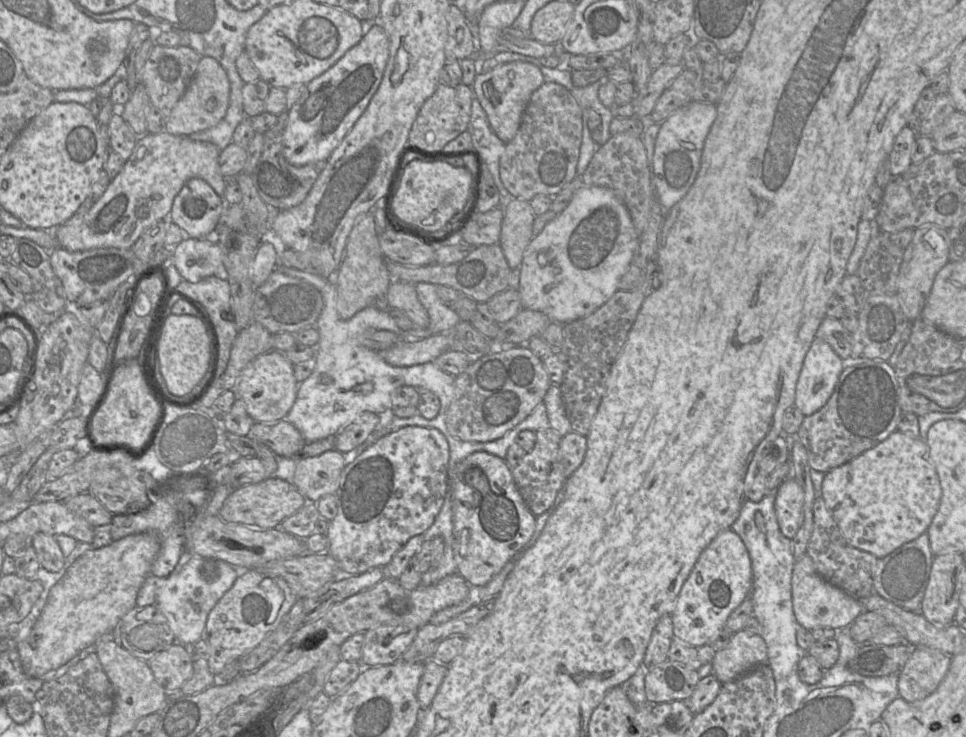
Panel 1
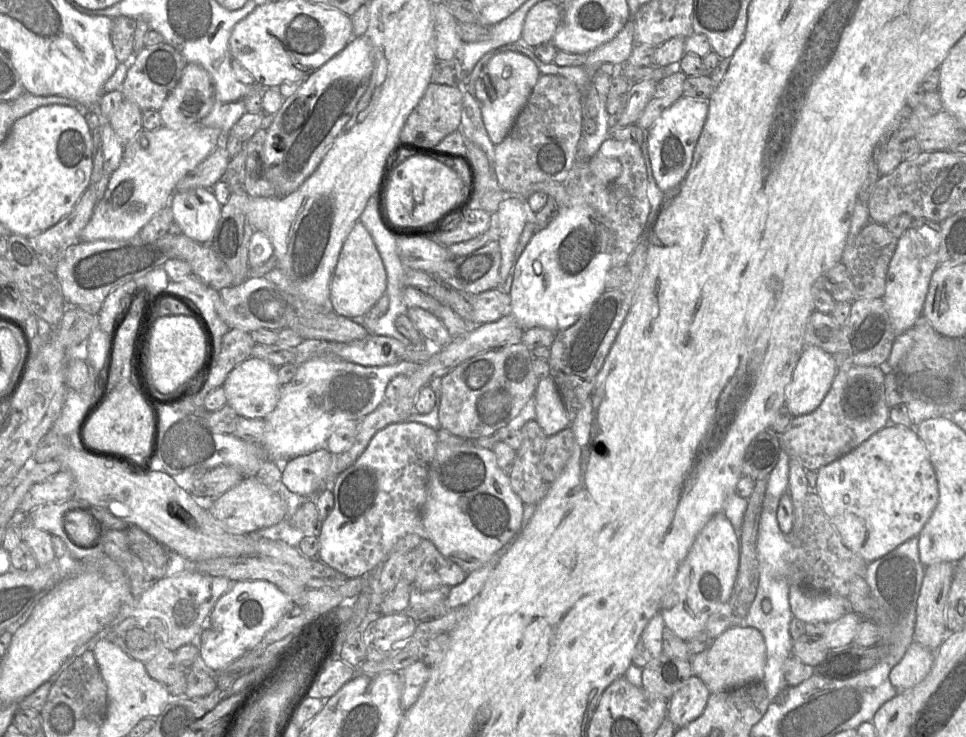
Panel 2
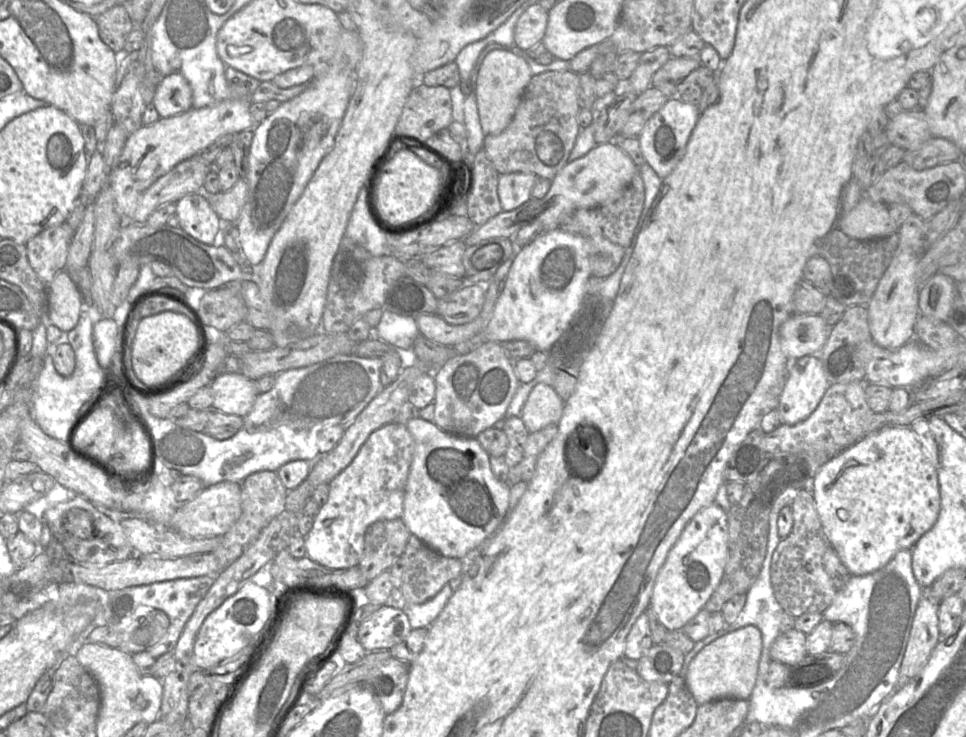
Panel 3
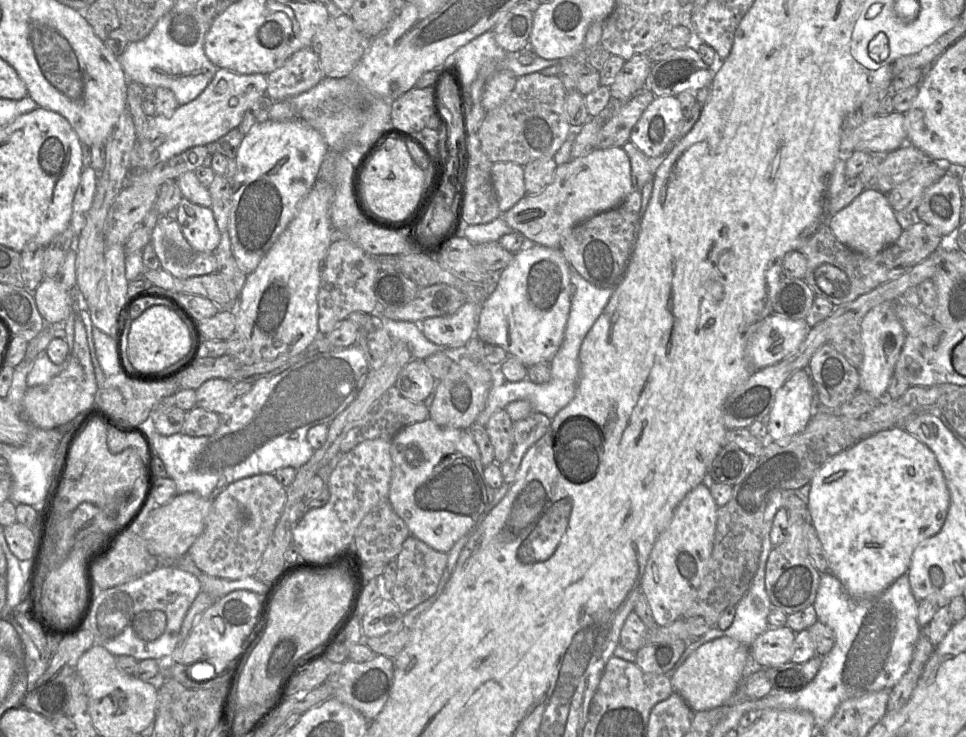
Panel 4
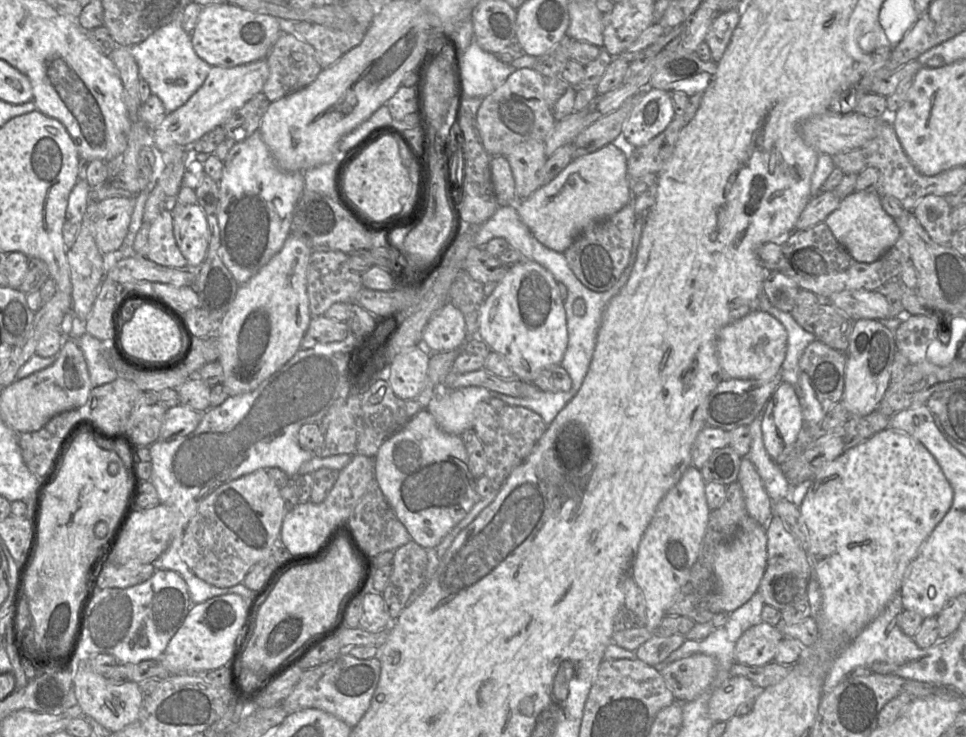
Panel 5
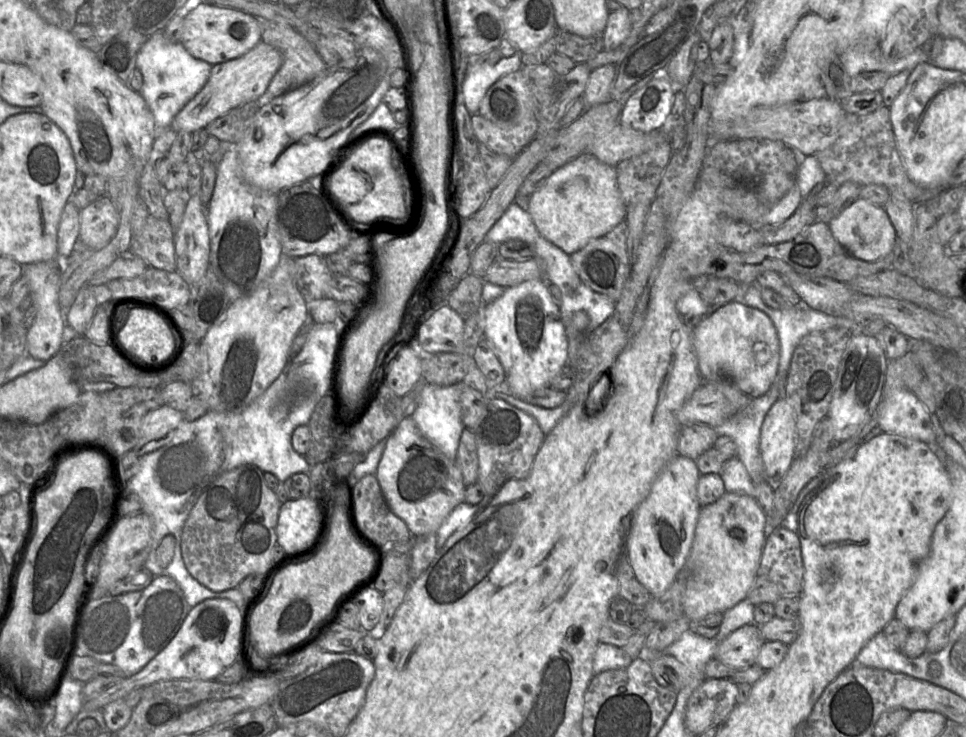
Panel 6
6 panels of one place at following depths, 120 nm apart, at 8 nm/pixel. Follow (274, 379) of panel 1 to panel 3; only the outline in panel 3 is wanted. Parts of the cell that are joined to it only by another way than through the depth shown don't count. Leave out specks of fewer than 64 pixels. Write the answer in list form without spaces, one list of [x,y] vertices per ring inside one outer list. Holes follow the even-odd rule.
[[[219,373],[209,386],[214,397],[212,408],[240,417],[251,411],[259,395],[255,380],[237,373]]]

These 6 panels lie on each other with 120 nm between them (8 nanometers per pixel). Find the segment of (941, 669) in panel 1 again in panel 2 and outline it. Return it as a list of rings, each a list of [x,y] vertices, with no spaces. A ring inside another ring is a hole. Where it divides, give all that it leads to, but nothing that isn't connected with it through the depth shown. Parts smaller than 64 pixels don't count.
[[[913,642],[901,662],[890,673],[890,681],[898,692],[920,684],[931,672],[935,653]]]

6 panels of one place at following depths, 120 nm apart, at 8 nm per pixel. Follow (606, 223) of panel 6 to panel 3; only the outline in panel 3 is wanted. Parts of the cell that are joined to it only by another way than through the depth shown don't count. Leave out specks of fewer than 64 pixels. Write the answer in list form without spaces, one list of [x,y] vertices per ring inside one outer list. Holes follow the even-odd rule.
[[[614,141],[597,144],[583,157],[568,161],[552,179],[550,189],[543,198],[530,198],[512,211],[502,210],[483,225],[476,227],[462,241],[466,247],[470,247],[490,238],[513,238],[518,230],[532,222],[539,222],[545,231],[559,228],[561,217],[577,209],[608,205],[616,201],[638,171],[632,159]]]

